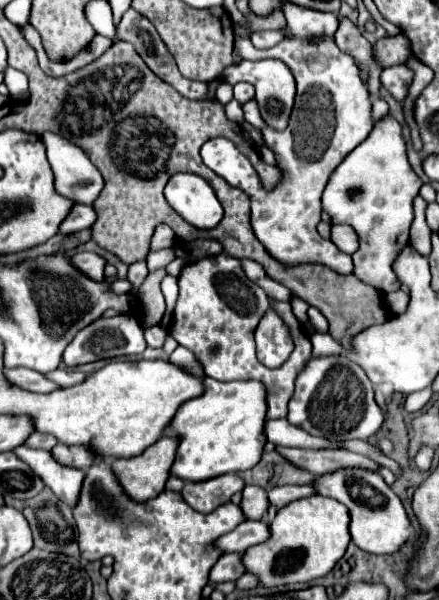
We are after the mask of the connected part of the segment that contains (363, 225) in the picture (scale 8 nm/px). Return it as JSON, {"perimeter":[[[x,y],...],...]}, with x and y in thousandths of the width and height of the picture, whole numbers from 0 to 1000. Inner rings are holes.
{"perimeter":[[[884,192],[861,202],[838,232],[774,272],[738,315],[733,345],[756,362],[756,372],[793,372],[820,395],[820,415],[802,425],[806,458],[875,488],[911,482],[893,435],[929,405],[929,382],[943,365],[938,335],[957,312],[961,302],[925,265],[916,212]]]}

